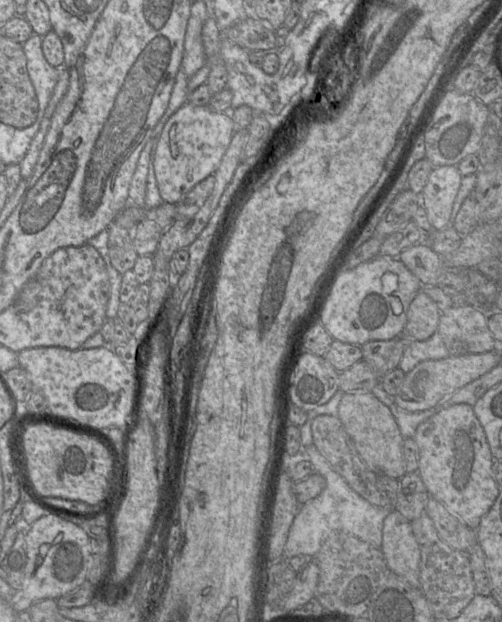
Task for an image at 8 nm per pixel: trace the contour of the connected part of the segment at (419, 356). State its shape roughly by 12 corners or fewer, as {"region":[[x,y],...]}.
{"region":[[437,331],[424,341],[405,337],[398,368],[407,374],[420,362],[450,353]]}

